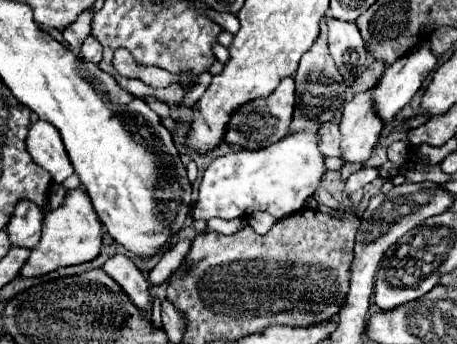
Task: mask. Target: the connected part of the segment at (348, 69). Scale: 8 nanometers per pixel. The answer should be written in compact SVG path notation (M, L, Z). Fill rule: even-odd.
M328 17L328 51L344 79L356 77L356 71L364 67L368 55L358 27L334 17Z

